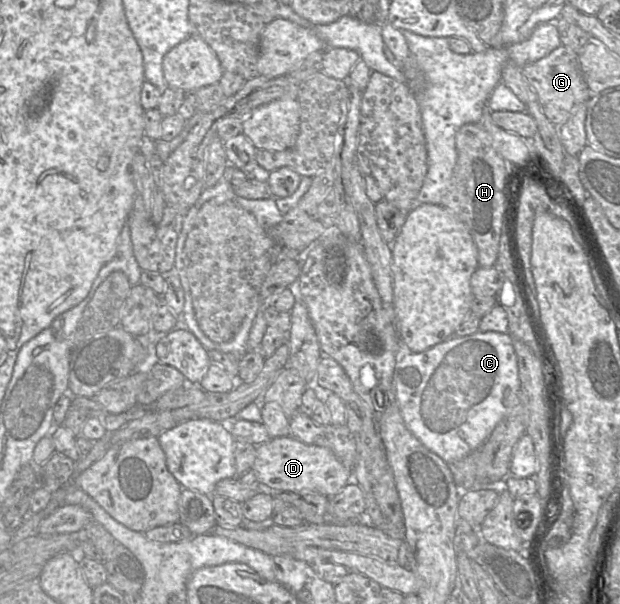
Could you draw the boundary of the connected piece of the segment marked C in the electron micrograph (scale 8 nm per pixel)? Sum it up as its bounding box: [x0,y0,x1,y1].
[393,331,520,464]

